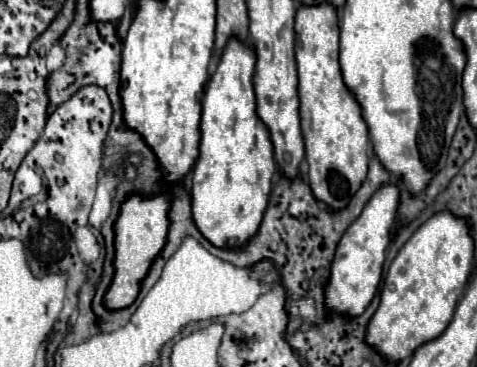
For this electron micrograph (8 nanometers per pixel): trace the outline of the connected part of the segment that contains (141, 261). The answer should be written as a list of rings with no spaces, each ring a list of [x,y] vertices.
[[[133,195],[121,205],[121,213],[115,223],[115,279],[105,295],[105,305],[109,309],[121,309],[135,301],[141,279],[147,275],[153,259],[165,247],[169,231],[169,219],[167,219],[169,205],[171,205],[169,195],[157,195],[157,197]]]

